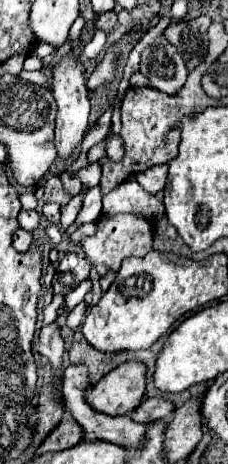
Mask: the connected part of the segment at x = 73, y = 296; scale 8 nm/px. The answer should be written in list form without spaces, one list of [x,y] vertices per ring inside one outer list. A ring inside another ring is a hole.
[[[90,278],[84,280],[78,288],[74,288],[74,290],[66,296],[66,314],[68,314],[70,308],[74,308],[76,304],[80,304],[80,302],[84,300],[84,296],[86,296],[90,290],[92,290],[92,280],[90,280]]]

